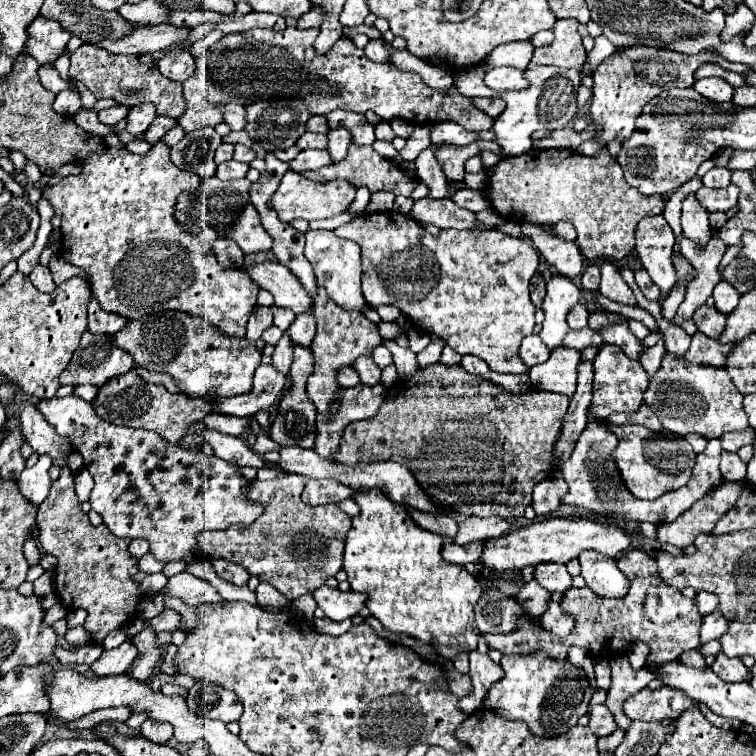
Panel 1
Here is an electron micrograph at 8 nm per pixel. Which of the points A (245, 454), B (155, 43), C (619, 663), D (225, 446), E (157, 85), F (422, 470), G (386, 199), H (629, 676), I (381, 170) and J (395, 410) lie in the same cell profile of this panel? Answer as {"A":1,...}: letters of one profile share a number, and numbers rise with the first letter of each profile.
{"A":1,"B":2,"C":3,"D":1,"E":4,"F":5,"G":6,"H":3,"I":7,"J":5}

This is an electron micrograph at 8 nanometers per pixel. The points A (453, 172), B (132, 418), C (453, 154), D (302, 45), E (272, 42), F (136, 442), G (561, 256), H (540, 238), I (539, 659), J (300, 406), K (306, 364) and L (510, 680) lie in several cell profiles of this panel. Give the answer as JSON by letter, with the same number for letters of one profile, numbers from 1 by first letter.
{"A":1,"B":2,"C":1,"D":3,"E":3,"F":4,"G":5,"H":5,"I":6,"J":7,"K":7,"L":6}

